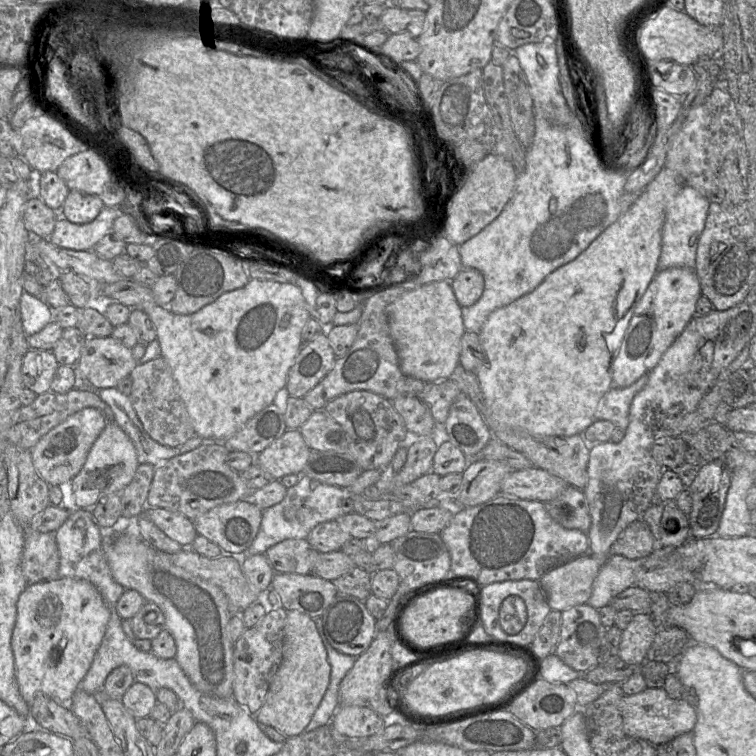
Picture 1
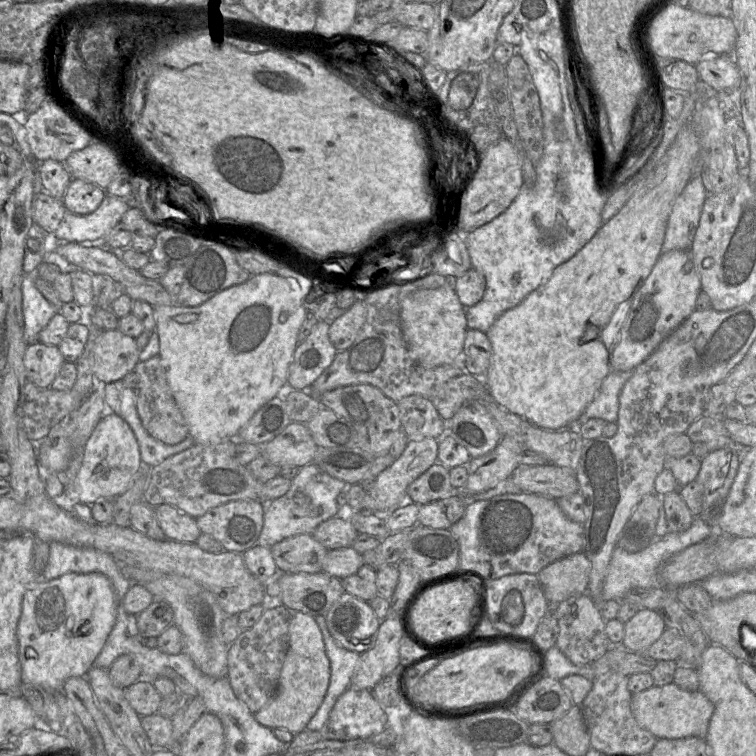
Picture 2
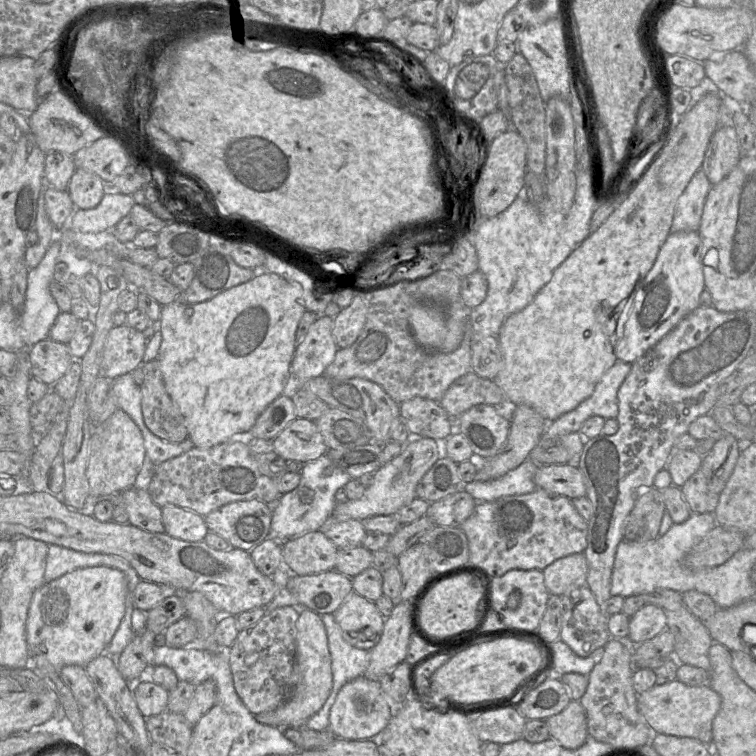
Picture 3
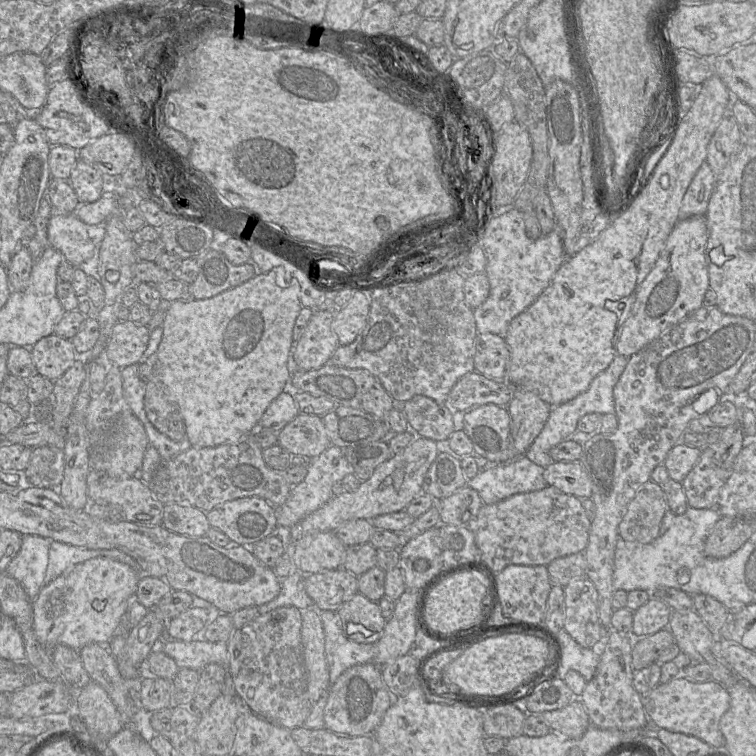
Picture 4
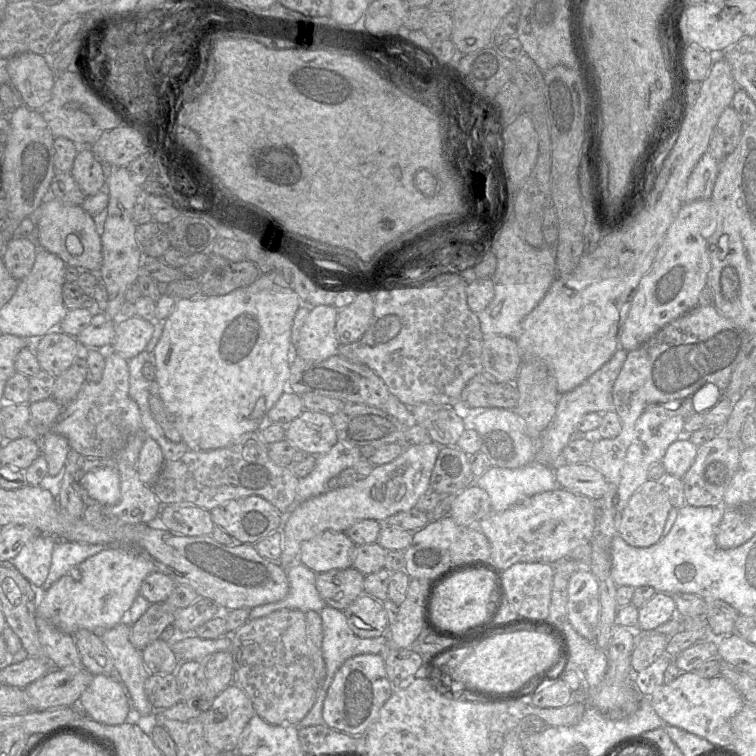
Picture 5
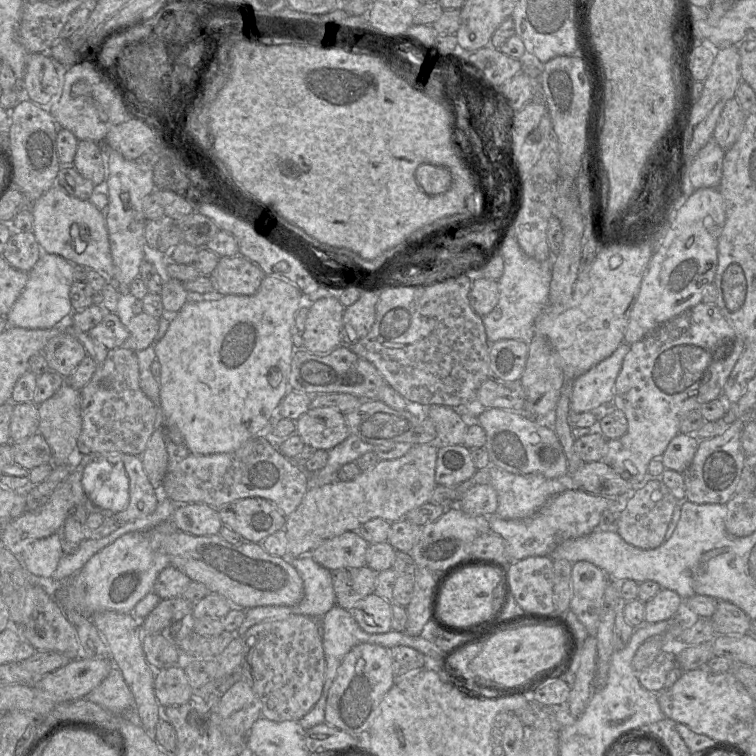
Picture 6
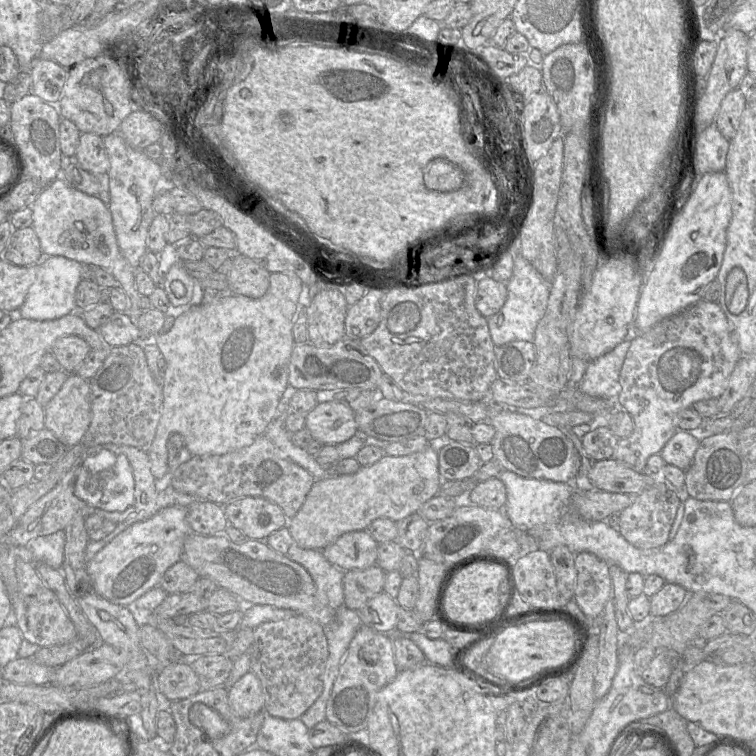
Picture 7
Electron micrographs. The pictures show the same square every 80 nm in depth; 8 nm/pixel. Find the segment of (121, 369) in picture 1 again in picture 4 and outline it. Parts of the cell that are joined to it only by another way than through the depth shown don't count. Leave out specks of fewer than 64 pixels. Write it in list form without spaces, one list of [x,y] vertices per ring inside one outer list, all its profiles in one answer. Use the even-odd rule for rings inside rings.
[[[131,320],[118,321],[107,343],[104,361],[121,369],[141,363],[150,334],[147,326],[138,325]]]

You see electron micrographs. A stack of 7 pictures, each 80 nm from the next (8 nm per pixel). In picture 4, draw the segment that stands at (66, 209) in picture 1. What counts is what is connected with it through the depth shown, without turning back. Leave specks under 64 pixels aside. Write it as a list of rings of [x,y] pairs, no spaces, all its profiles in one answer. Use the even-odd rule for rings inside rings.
[[[78,159],[68,181],[80,204],[95,202],[103,193],[104,174],[83,160]]]

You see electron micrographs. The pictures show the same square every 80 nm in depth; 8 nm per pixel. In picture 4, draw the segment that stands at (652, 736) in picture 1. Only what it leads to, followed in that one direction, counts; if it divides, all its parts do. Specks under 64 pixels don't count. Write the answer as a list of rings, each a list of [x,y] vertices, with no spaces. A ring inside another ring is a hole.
[[[680,674],[667,683],[658,684],[643,697],[646,715],[655,729],[697,737],[718,750],[725,747],[720,720],[730,707],[730,695],[723,684],[712,679],[695,683]]]

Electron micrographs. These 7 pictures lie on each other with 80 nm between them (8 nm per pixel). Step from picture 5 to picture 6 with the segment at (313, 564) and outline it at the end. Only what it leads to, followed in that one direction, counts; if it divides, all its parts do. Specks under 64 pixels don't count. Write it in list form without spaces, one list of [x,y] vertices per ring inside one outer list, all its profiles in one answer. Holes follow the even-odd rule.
[[[358,532],[343,534],[319,544],[312,552],[312,559],[332,571],[340,568],[366,566],[366,551],[369,543]]]

